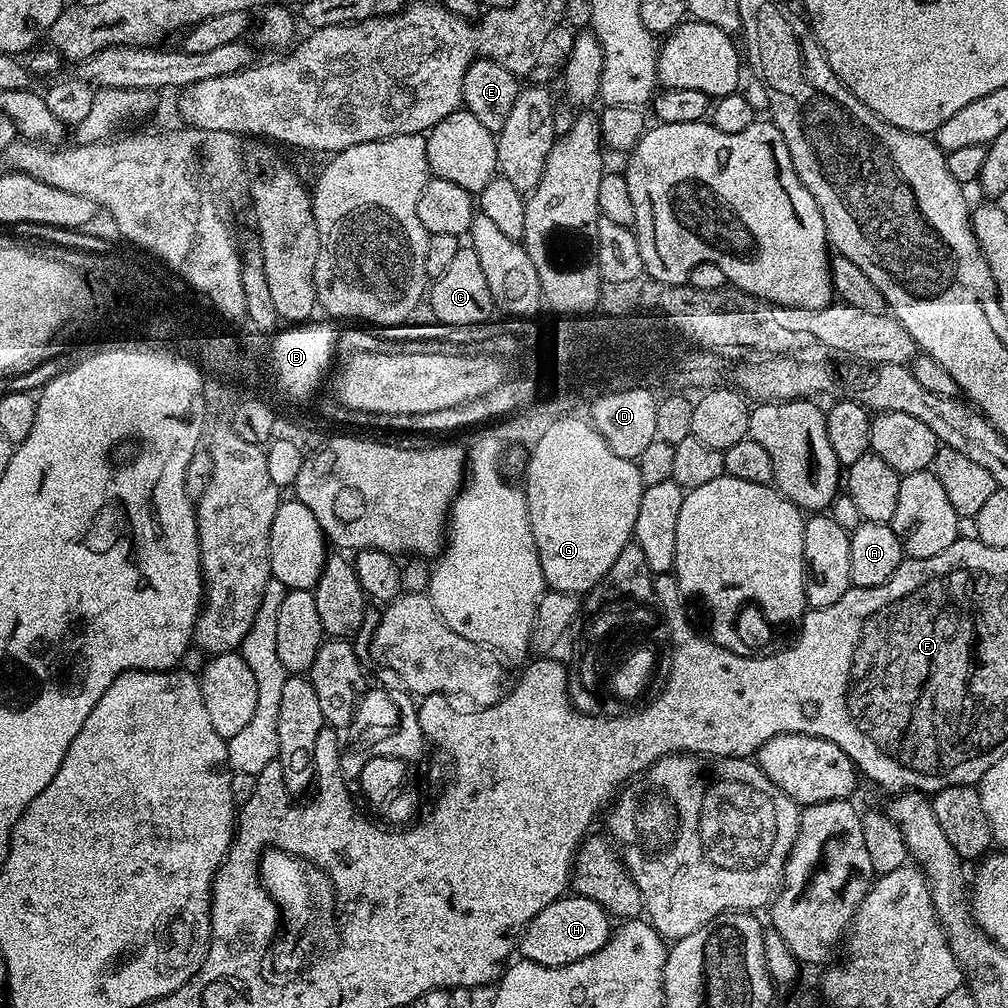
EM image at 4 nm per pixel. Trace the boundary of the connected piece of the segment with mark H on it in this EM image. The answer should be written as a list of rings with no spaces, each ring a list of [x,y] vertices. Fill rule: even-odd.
[[[565,894],[550,902],[546,910],[538,910],[518,937],[518,952],[523,959],[547,968],[561,968],[570,962],[578,962],[606,946],[614,931],[608,911],[598,902],[585,896]]]

